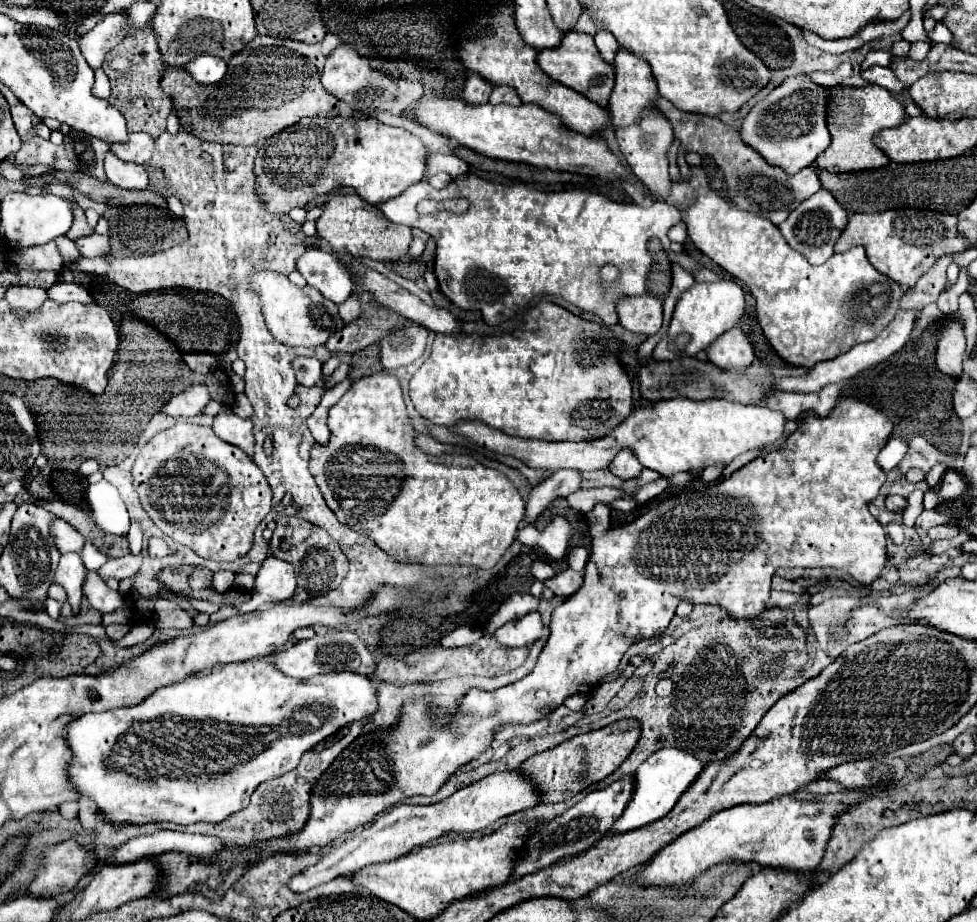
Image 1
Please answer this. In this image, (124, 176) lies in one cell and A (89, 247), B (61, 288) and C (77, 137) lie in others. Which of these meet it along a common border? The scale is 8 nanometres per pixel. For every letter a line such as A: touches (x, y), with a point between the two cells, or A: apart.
A: apart
B: apart
C: touches (102, 163)

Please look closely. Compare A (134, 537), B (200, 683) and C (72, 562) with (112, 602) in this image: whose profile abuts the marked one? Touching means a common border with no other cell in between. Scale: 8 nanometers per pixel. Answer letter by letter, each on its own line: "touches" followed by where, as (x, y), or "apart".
A: apart
B: apart
C: touches (84, 582)

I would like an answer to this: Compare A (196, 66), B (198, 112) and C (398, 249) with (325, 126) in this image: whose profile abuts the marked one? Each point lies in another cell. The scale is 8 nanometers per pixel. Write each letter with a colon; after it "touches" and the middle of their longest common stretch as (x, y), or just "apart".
A: apart
B: touches (297, 122)
C: touches (366, 200)

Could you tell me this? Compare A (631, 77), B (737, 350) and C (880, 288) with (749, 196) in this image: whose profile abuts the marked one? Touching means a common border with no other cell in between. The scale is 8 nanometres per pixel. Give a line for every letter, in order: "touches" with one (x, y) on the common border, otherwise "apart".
A: touches (664, 117)
B: apart
C: touches (752, 213)

